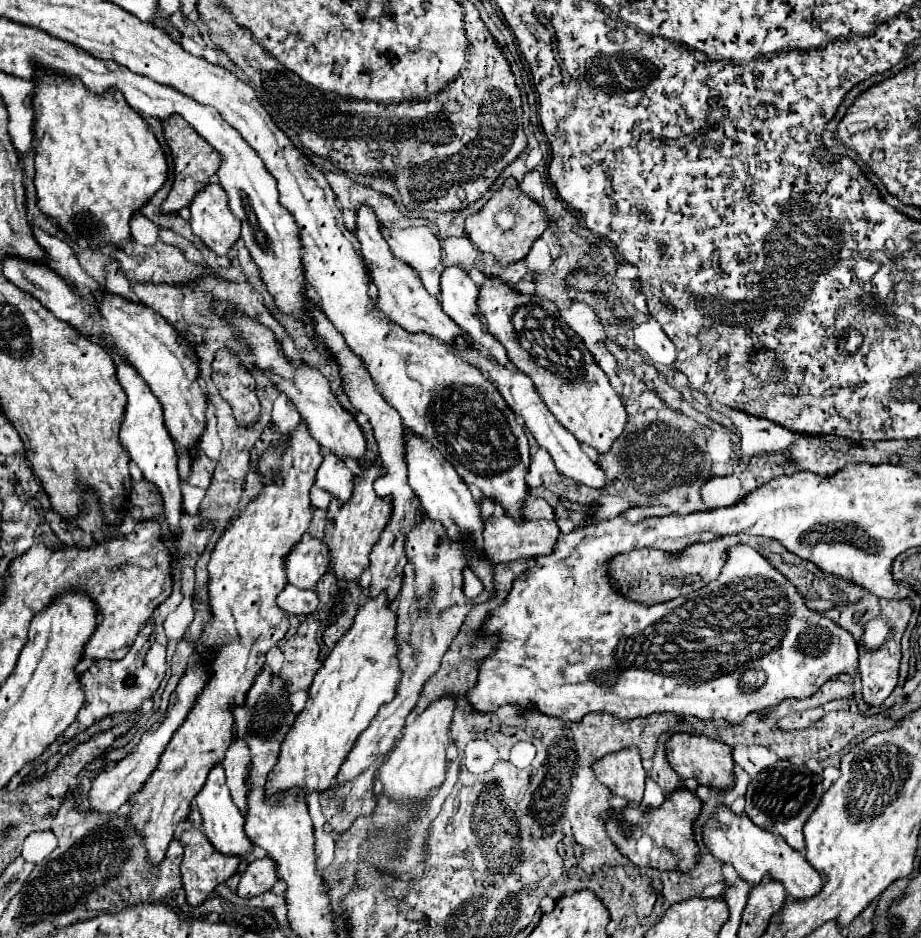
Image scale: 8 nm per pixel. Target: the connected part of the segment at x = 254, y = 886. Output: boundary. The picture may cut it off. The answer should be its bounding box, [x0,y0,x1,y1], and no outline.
[236,857,278,897]

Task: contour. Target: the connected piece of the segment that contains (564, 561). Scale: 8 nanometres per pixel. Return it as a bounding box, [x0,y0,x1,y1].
[468,515,858,723]

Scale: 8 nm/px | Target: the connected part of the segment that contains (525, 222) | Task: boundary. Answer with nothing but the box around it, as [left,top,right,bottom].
[464,179,548,267]

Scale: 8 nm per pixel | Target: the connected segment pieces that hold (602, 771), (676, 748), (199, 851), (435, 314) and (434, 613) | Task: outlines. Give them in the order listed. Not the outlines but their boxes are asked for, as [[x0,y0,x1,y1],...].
[[592,747,646,803],[666,733,734,789],[180,829,240,907],[356,207,466,345],[338,515,494,785]]

